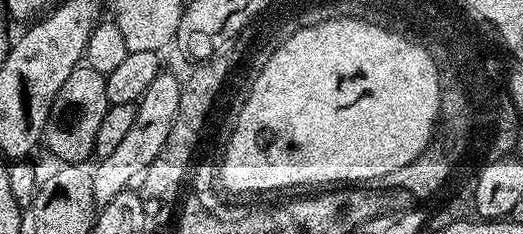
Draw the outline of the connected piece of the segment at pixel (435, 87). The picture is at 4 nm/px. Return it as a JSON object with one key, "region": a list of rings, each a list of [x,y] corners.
{"region":[[[348,16],[336,20],[318,22],[314,26],[298,29],[293,36],[284,42],[270,56],[270,60],[261,68],[257,80],[249,96],[238,114],[232,136],[222,151],[222,163],[219,165],[219,175],[236,191],[236,194],[255,194],[257,192],[279,192],[281,190],[304,190],[307,184],[316,186],[344,186],[349,182],[368,182],[364,180],[383,181],[390,170],[398,170],[398,166],[406,166],[406,161],[418,158],[425,152],[433,140],[438,128],[440,115],[440,93],[442,91],[442,76],[436,70],[436,64],[423,43],[393,31],[381,24],[372,24],[362,19],[352,19]]]}

